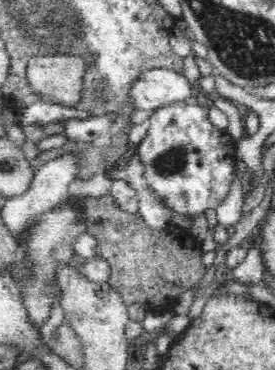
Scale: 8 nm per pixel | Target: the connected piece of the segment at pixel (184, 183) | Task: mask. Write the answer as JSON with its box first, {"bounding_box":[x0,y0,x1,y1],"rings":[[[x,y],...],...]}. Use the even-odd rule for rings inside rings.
{"bounding_box":[136,93,237,220],"rings":[[[197,93],[194,94],[189,105],[171,105],[157,109],[151,117],[151,127],[147,137],[139,144],[136,154],[141,158],[145,165],[145,179],[159,198],[167,202],[167,208],[171,212],[187,214],[193,220],[205,209],[216,209],[221,205],[223,199],[228,195],[233,183],[233,169],[237,161],[235,154],[237,142],[229,137],[228,133],[218,131],[208,117],[209,99],[201,98]]]}

